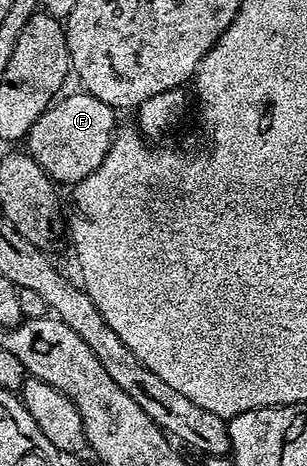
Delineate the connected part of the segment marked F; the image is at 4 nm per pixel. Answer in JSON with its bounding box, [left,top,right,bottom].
[24,92,116,185]

